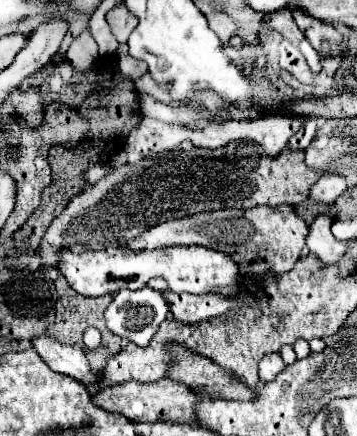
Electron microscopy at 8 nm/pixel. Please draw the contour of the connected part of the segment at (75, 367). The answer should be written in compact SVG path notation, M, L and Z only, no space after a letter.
M41 335L33 339L33 349L53 367L53 371L61 371L81 381L85 387L95 387L95 373L91 371L85 353L77 345L61 345L49 335Z

